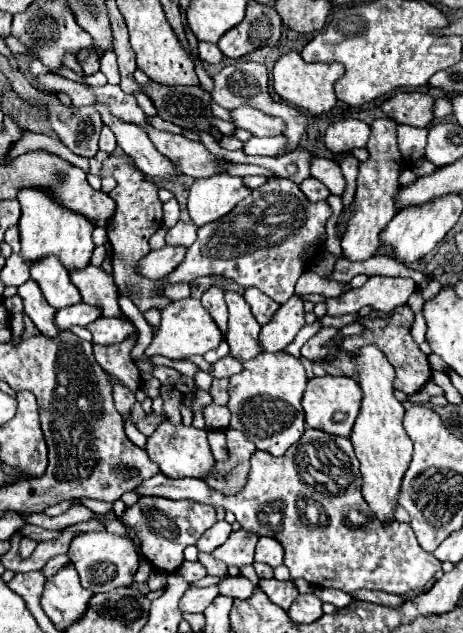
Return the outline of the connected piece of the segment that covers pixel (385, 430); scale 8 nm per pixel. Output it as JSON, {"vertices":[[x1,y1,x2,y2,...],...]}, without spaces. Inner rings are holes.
{"vertices":[[376,346,362,348,360,354,348,356,346,352,338,352,328,364,344,370,346,374,358,374,360,386,362,386,362,408,360,416,352,428,352,446,356,452,356,458,360,460,360,474,362,474,362,496,376,514,376,518,382,524,394,522,394,508,398,506,398,492,400,492,400,480,404,472,408,470,408,464,412,460,413,443,406,430,402,428,402,416,404,406,394,398,394,368,388,360,384,360,384,354,376,350]]}

